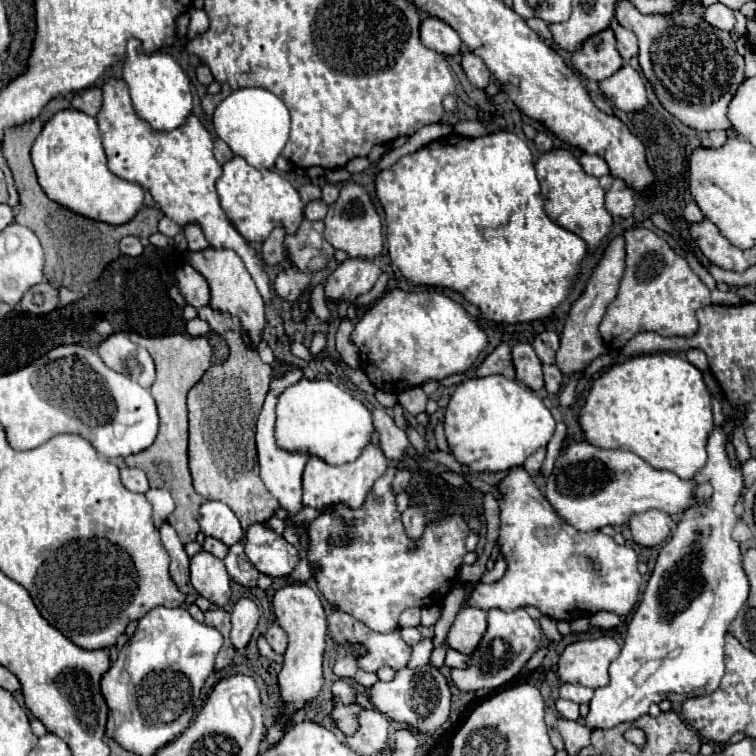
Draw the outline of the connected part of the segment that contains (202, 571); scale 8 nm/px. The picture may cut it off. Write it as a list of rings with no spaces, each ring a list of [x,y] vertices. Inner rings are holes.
[[[204,549],[190,557],[190,581],[210,603],[224,607],[230,601],[230,577],[224,561]]]

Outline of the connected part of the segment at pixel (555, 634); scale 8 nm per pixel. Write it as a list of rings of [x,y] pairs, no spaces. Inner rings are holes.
[[[543,615],[540,620],[540,625],[544,635],[550,641],[560,641],[562,636],[557,629],[557,621]]]

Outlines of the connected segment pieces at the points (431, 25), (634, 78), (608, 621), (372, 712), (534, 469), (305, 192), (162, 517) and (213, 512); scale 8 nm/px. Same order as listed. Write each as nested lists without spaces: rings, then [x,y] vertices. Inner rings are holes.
[[[428,17],[420,23],[420,39],[428,49],[434,49],[442,55],[456,55],[462,43],[450,25],[436,17]]]
[[[624,63],[614,75],[600,83],[600,91],[606,99],[614,103],[620,111],[640,111],[648,105],[646,87],[636,69]]]
[[[600,611],[600,613],[592,615],[590,621],[592,621],[594,627],[600,627],[600,629],[614,629],[622,623],[616,613],[608,613],[608,611]]]
[[[362,709],[358,715],[356,735],[344,735],[342,741],[364,755],[374,755],[378,751],[390,749],[388,741],[388,719],[376,709]]]
[[[540,447],[534,455],[530,455],[528,459],[526,459],[526,463],[522,465],[532,477],[540,471],[540,467],[542,467],[542,463],[544,463],[544,457],[546,457],[546,447]]]
[[[306,183],[306,185],[300,187],[298,193],[300,193],[300,199],[302,199],[304,203],[308,203],[308,201],[320,197],[320,187],[318,187],[318,185],[312,185],[312,183]]]
[[[150,489],[146,493],[146,497],[148,497],[148,501],[152,503],[152,509],[154,509],[152,521],[154,521],[156,527],[160,527],[166,521],[166,517],[174,511],[172,495],[170,495],[168,489]]]
[[[206,501],[200,507],[200,529],[204,535],[214,537],[228,547],[238,543],[244,537],[238,517],[232,509],[220,501]]]

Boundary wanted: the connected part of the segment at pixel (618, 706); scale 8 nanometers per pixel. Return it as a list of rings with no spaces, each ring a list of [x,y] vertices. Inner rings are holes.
[[[736,409],[734,417],[724,421],[722,427],[716,427],[708,439],[708,463],[696,473],[694,479],[710,481],[714,495],[708,503],[688,507],[682,513],[682,521],[678,523],[674,537],[660,549],[644,597],[628,625],[622,653],[610,665],[610,683],[602,689],[596,689],[594,699],[590,701],[590,711],[586,715],[588,729],[610,729],[626,721],[636,721],[640,715],[648,713],[650,703],[660,703],[666,697],[670,701],[682,703],[688,697],[708,695],[720,685],[724,675],[724,635],[748,597],[748,577],[742,569],[740,545],[732,539],[732,529],[738,523],[734,505],[742,497],[744,483],[740,469],[732,467],[724,447],[726,439],[732,437],[734,423],[740,419],[742,413]]]

